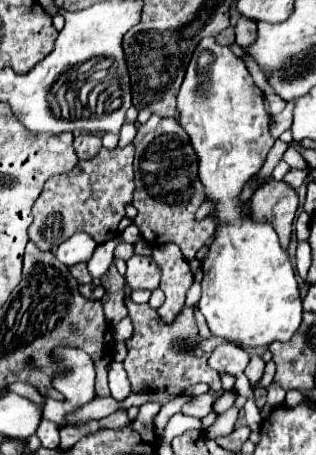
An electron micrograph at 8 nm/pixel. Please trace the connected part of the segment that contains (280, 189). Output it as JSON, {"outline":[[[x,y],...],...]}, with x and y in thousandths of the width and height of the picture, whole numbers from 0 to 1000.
{"outline":[[[858,393],[826,407],[794,433],[794,473],[820,490],[858,490],[883,516],[883,534],[908,547],[921,490],[940,464],[940,424],[902,402]]]}

